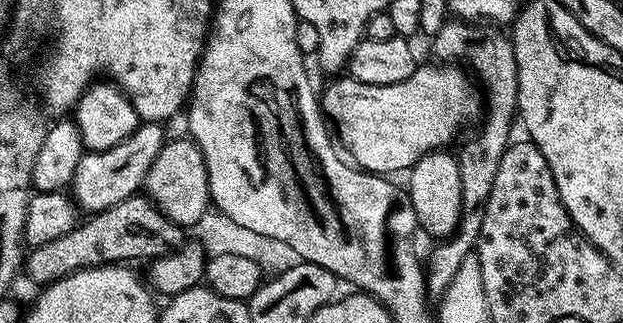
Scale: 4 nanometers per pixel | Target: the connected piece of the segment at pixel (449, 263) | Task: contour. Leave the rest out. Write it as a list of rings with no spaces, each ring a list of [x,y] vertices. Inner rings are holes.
[[[450,19],[443,27],[439,27],[439,31],[431,38],[433,53],[437,56],[434,58],[441,63],[464,63],[483,90],[483,120],[472,130],[474,133],[465,142],[464,140],[460,142],[461,150],[456,150],[455,153],[459,179],[463,187],[461,218],[457,229],[450,237],[438,240],[434,244],[437,246],[430,251],[429,261],[427,257],[423,265],[425,291],[430,302],[433,303],[440,302],[447,287],[451,287],[451,279],[455,279],[455,274],[459,272],[463,259],[467,259],[467,255],[474,252],[477,236],[483,227],[483,215],[487,211],[487,199],[491,199],[495,171],[499,171],[499,159],[503,159],[503,151],[507,151],[511,143],[509,132],[512,131],[513,121],[515,125],[515,118],[518,116],[519,75],[515,51],[512,40],[506,34],[504,37],[497,29],[500,28],[490,27],[485,23]]]

